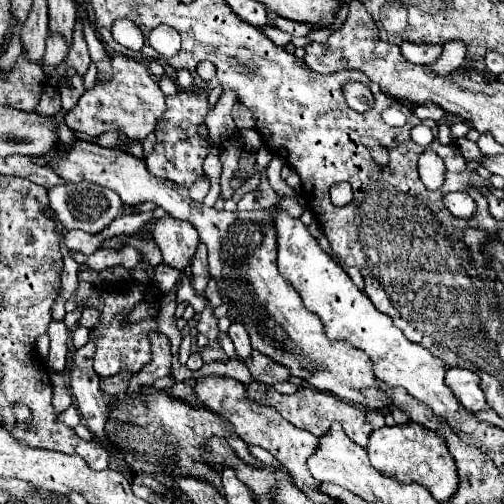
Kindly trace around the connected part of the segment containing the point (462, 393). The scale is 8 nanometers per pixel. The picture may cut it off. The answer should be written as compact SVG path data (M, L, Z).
M451 367L447 371L447 385L455 393L455 397L461 401L461 405L469 411L485 411L489 409L485 395L479 387L479 375L467 369Z

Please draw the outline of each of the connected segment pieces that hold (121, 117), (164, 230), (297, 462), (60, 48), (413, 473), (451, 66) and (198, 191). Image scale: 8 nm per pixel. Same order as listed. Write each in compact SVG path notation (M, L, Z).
M115 55L111 57L111 65L113 79L103 83L97 81L91 91L85 91L79 103L67 113L67 127L89 137L97 137L105 131L123 131L125 137L141 143L149 133L155 131L157 123L163 119L165 95L143 63L123 55Z
M171 215L155 221L153 239L163 253L163 261L177 271L185 271L191 265L191 259L199 245L195 227Z
M205 377L205 379L197 379L195 383L195 395L199 397L199 401L211 409L213 413L219 413L225 421L229 421L235 429L235 435L241 437L245 443L249 445L259 445L263 449L267 449L273 457L277 457L289 471L291 477L295 481L295 485L301 491L309 491L311 501L315 503L333 503L335 499L325 495L319 489L319 481L315 481L307 469L307 459L315 453L315 449L319 447L319 439L315 435L311 435L309 431L297 429L295 425L291 425L289 421L285 421L275 409L271 407L261 407L255 401L247 399L245 387L243 383L239 383L237 379L231 377Z
M49 35L49 39L47 39L47 51L45 51L45 57L43 57L43 63L45 65L49 65L49 67L57 67L57 65L61 65L63 61L65 61L65 57L67 57L67 43L63 41L63 37L53 37L53 35Z
M405 423L405 425L393 425L393 427L381 427L375 429L369 437L367 453L371 459L371 465L383 473L385 477L397 479L401 483L419 483L429 489L429 493L439 501L449 501L455 495L455 489L459 487L459 475L455 469L455 459L451 457L443 437L439 437L435 431L425 429L417 423Z
M451 41L445 45L443 55L435 63L429 65L429 69L437 75L451 73L465 63L465 57L467 57L467 47L463 45L463 41Z
M200 177L189 188L189 196L197 202L202 202L209 191L210 181L207 177Z

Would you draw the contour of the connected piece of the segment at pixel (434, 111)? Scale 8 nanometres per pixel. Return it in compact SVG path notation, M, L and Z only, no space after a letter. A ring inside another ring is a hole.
M423 103L423 105L417 105L413 109L413 113L419 117L419 119L431 119L431 121L437 121L437 123L443 123L447 119L447 113L435 105L435 103Z

